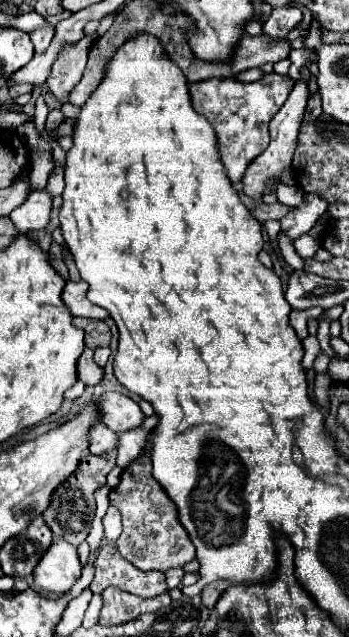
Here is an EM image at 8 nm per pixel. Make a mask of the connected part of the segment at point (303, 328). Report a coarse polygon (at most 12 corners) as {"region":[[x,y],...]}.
{"region":[[321,307],[293,309],[290,323],[300,339],[308,335],[308,319],[318,319]]}

